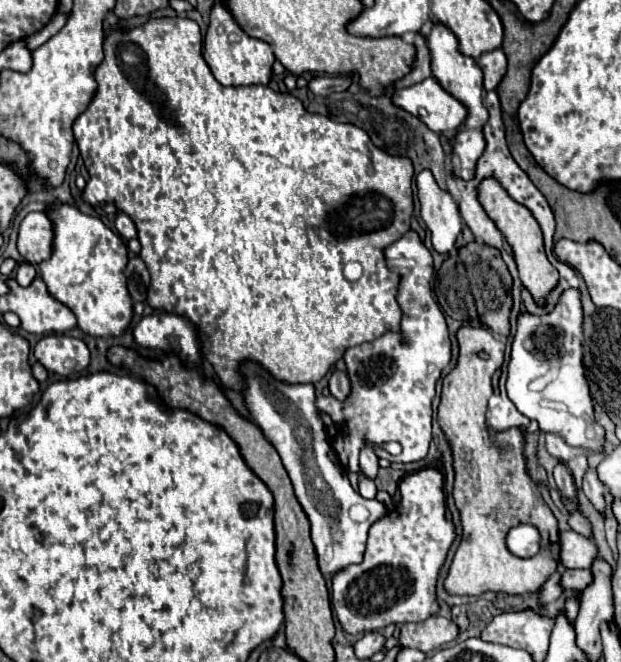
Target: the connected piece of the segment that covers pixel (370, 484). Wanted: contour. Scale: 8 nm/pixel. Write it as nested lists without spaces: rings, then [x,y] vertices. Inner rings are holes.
[[[361,471],[359,472],[359,493],[367,499],[375,498],[377,493],[374,481],[365,476]]]

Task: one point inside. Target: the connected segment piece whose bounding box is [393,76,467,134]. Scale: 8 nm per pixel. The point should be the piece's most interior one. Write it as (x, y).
(438, 109)

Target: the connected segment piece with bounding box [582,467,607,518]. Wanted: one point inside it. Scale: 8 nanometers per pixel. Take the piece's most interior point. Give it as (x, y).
(594, 490)

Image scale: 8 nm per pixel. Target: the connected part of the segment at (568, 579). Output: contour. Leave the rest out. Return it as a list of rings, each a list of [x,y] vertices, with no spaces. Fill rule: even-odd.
[[[565,570],[561,574],[561,586],[565,590],[577,590],[581,592],[587,584],[591,582],[591,572],[589,570]]]

